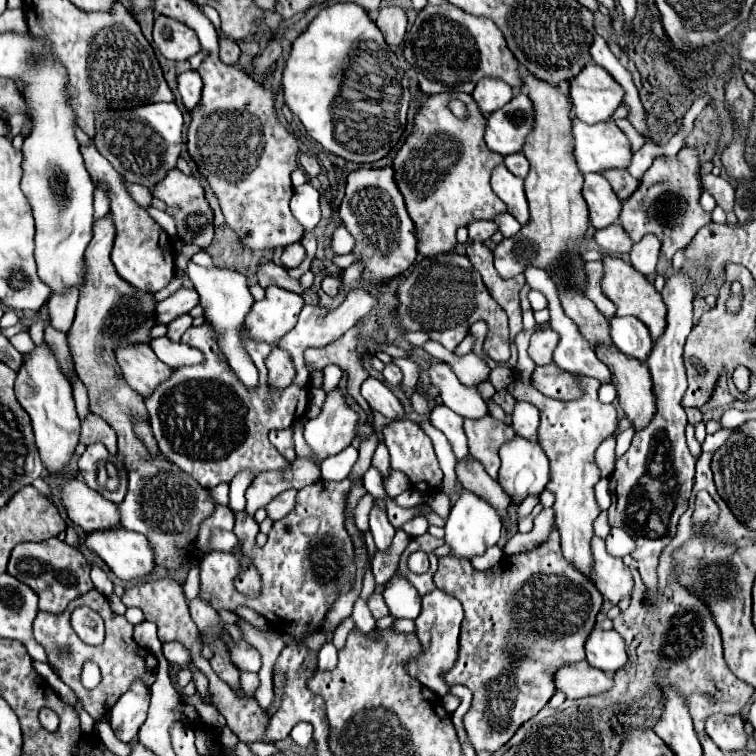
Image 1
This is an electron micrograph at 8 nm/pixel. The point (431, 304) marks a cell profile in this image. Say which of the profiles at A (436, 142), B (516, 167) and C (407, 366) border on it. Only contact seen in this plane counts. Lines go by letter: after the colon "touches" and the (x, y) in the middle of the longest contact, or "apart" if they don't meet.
A: touches (439, 253)
B: apart
C: apart

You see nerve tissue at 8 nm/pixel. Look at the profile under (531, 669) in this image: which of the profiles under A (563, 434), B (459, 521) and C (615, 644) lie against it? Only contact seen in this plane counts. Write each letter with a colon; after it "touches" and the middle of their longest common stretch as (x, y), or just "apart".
A: touches (564, 557)
B: touches (459, 557)
C: touches (585, 642)

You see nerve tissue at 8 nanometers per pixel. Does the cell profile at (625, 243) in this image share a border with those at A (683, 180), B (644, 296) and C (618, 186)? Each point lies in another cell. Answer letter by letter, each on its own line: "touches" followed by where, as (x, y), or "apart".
A: touches (626, 232)
B: touches (611, 254)
C: apart

